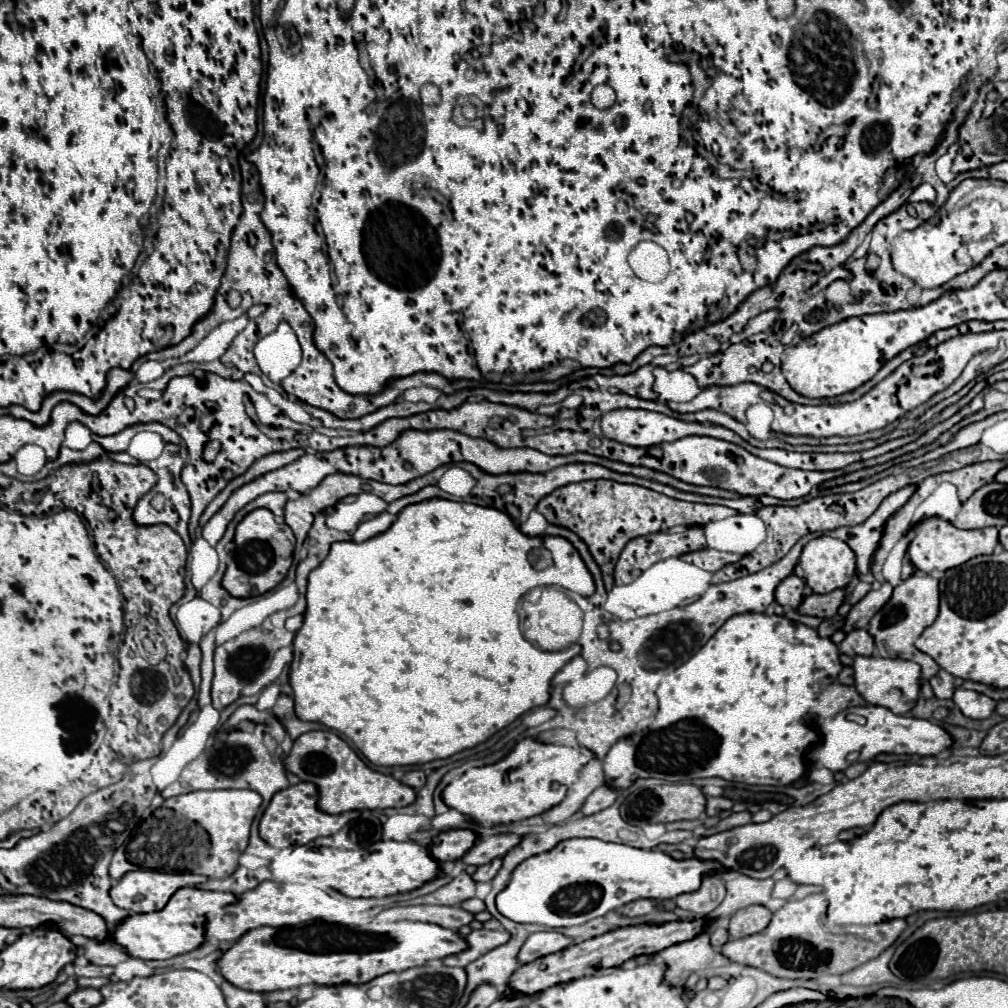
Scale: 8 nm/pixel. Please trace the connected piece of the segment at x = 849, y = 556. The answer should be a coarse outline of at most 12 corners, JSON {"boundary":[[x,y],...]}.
{"boundary":[[832,536],[800,554],[816,594],[844,588],[856,574],[850,546]]}

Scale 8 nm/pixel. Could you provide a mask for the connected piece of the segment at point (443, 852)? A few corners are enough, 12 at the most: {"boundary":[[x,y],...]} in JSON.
{"boundary":[[472,830],[434,836],[428,852],[438,862],[458,860],[474,846]]}

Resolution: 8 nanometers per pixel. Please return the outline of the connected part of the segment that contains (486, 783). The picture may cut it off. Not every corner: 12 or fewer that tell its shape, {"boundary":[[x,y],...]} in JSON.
{"boundary":[[524,738],[444,788],[482,826],[560,804],[594,754]]}

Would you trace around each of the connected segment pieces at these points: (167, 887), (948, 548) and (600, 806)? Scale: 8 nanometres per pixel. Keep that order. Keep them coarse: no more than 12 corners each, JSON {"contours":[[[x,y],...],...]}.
{"contours":[[[156,870],[124,874],[112,888],[116,906],[162,910],[184,886],[208,878]],[[920,520],[908,544],[916,570],[948,570],[992,554],[998,528]],[[602,784],[586,798],[582,814],[596,814],[614,804],[618,792]]]}

